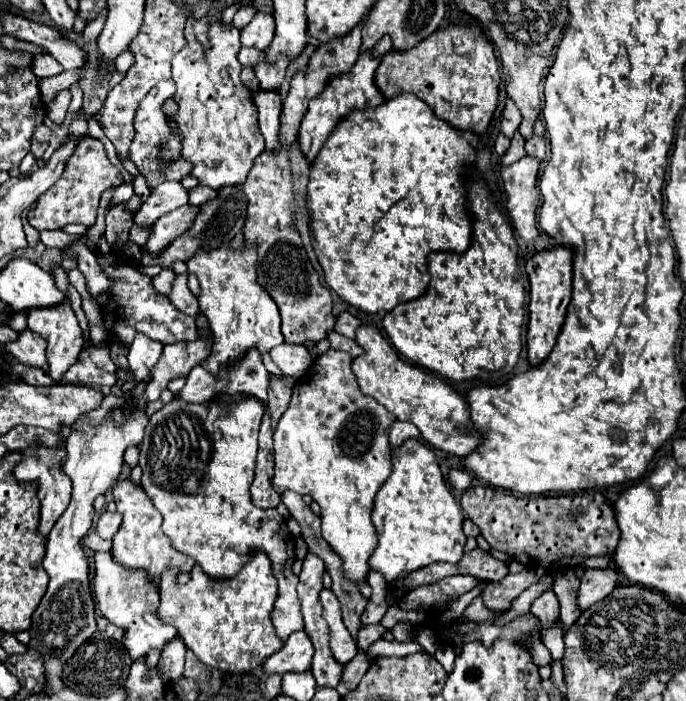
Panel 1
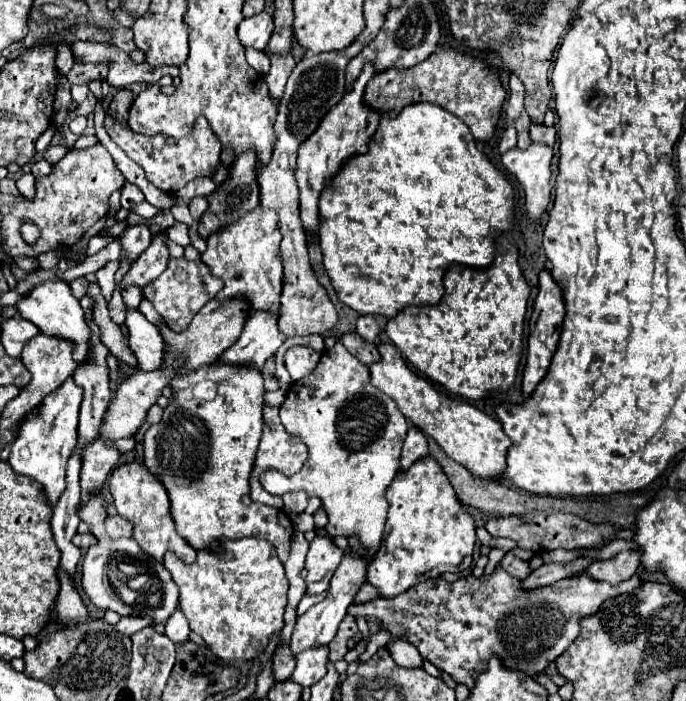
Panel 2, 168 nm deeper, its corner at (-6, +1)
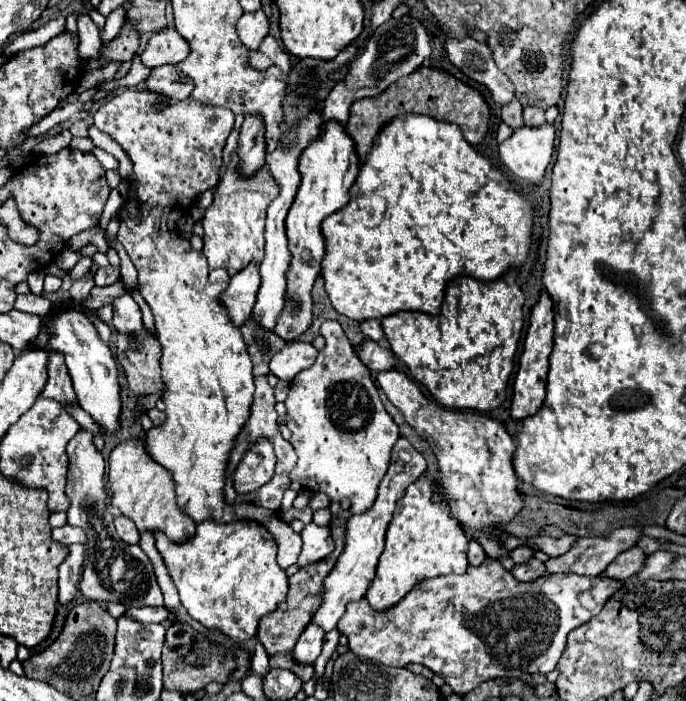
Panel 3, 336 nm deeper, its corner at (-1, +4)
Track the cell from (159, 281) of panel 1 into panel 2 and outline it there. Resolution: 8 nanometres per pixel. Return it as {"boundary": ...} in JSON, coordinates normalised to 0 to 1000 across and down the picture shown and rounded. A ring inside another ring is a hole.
{"boundary":[[[187,411],[187,417],[181,414],[181,419],[178,419],[178,428],[187,439],[198,439],[204,425],[207,425],[207,411]]]}

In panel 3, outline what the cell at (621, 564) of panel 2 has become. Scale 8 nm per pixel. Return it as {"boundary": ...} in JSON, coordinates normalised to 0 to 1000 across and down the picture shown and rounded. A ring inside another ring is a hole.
{"boundary":[[[920,780],[914,786],[908,786],[905,792],[899,792],[899,797],[879,815],[882,823],[891,823],[891,826],[917,826],[920,820],[926,820],[937,800],[940,800],[940,789],[931,783],[931,780]]]}

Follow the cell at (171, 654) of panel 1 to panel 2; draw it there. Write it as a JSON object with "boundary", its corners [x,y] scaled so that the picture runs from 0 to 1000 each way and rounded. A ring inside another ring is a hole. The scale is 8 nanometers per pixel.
{"boundary":[[[257,867],[251,873],[251,882],[245,882],[242,887],[242,907],[254,916],[254,919],[262,919],[268,913],[274,913],[274,904],[277,904],[277,893],[274,893],[274,884],[268,882],[268,873],[262,867]]]}

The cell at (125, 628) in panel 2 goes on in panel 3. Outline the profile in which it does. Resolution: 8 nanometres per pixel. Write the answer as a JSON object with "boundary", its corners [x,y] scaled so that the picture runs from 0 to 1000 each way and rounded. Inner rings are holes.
{"boundary":[[[206,866],[206,869],[185,869],[182,872],[185,883],[203,886],[203,889],[235,889],[243,883],[243,869],[241,866]]]}

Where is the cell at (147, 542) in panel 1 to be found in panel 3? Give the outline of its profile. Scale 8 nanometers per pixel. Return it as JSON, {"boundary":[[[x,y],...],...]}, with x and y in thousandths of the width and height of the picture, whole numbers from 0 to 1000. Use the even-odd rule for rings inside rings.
{"boundary":[[[185,629],[171,635],[159,652],[159,715],[171,723],[182,738],[188,738],[203,760],[241,760],[252,775],[278,772],[284,763],[284,746],[264,729],[258,729],[258,709],[255,709],[255,689],[252,680],[241,666],[226,660],[208,638],[208,629]]]}

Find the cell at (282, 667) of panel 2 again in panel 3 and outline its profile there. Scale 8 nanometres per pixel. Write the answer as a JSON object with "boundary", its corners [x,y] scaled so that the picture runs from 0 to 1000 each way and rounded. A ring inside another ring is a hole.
{"boundary":[[[500,740],[483,743],[483,760],[491,769],[488,772],[488,792],[483,792],[483,797],[471,797],[471,803],[459,803],[459,809],[439,809],[427,823],[421,823],[418,854],[413,860],[407,860],[407,866],[395,877],[386,877],[380,883],[378,900],[375,900],[375,912],[383,917],[383,923],[389,926],[392,934],[424,932],[430,917],[433,917],[433,912],[436,912],[436,906],[442,903],[442,897],[453,886],[453,877],[465,869],[468,849],[471,849],[471,826],[485,812],[494,789],[500,786],[500,777],[503,777],[503,743]]]}

